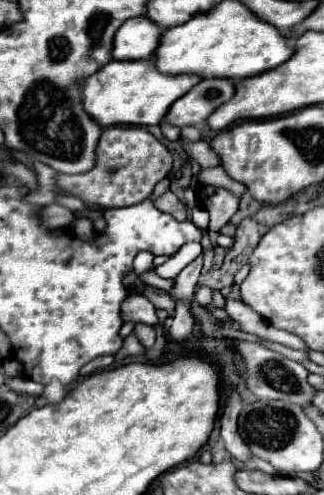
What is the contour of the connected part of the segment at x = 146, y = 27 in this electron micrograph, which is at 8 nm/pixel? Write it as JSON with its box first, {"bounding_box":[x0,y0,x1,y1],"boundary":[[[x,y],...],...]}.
{"bounding_box":[111,16,161,60],"boundary":[[[139,16],[127,20],[115,34],[111,58],[113,60],[145,60],[153,54],[159,42],[161,28],[149,18]]]}

